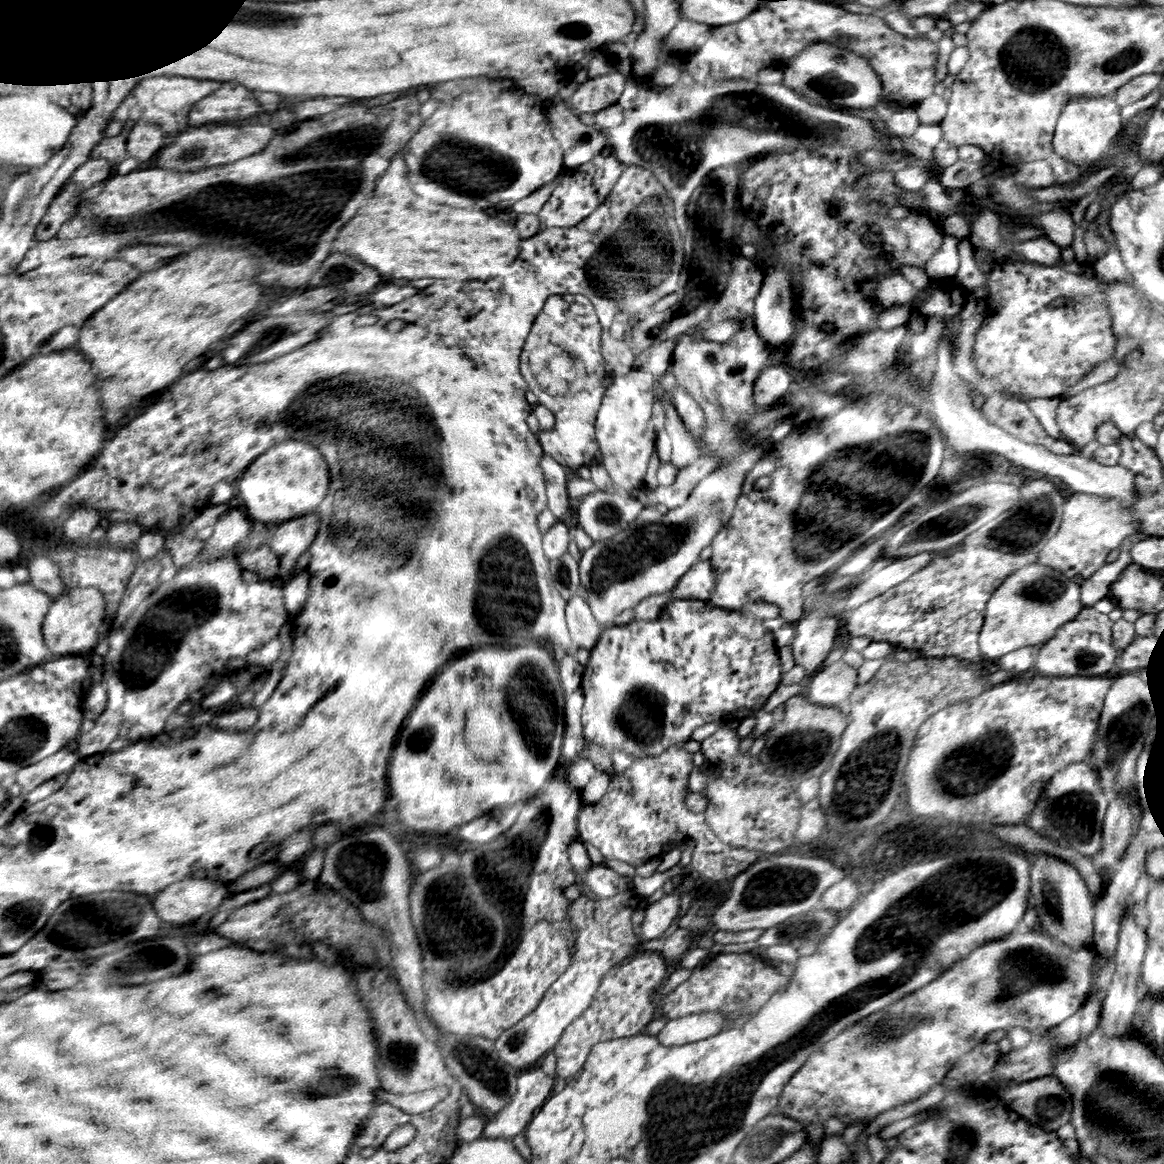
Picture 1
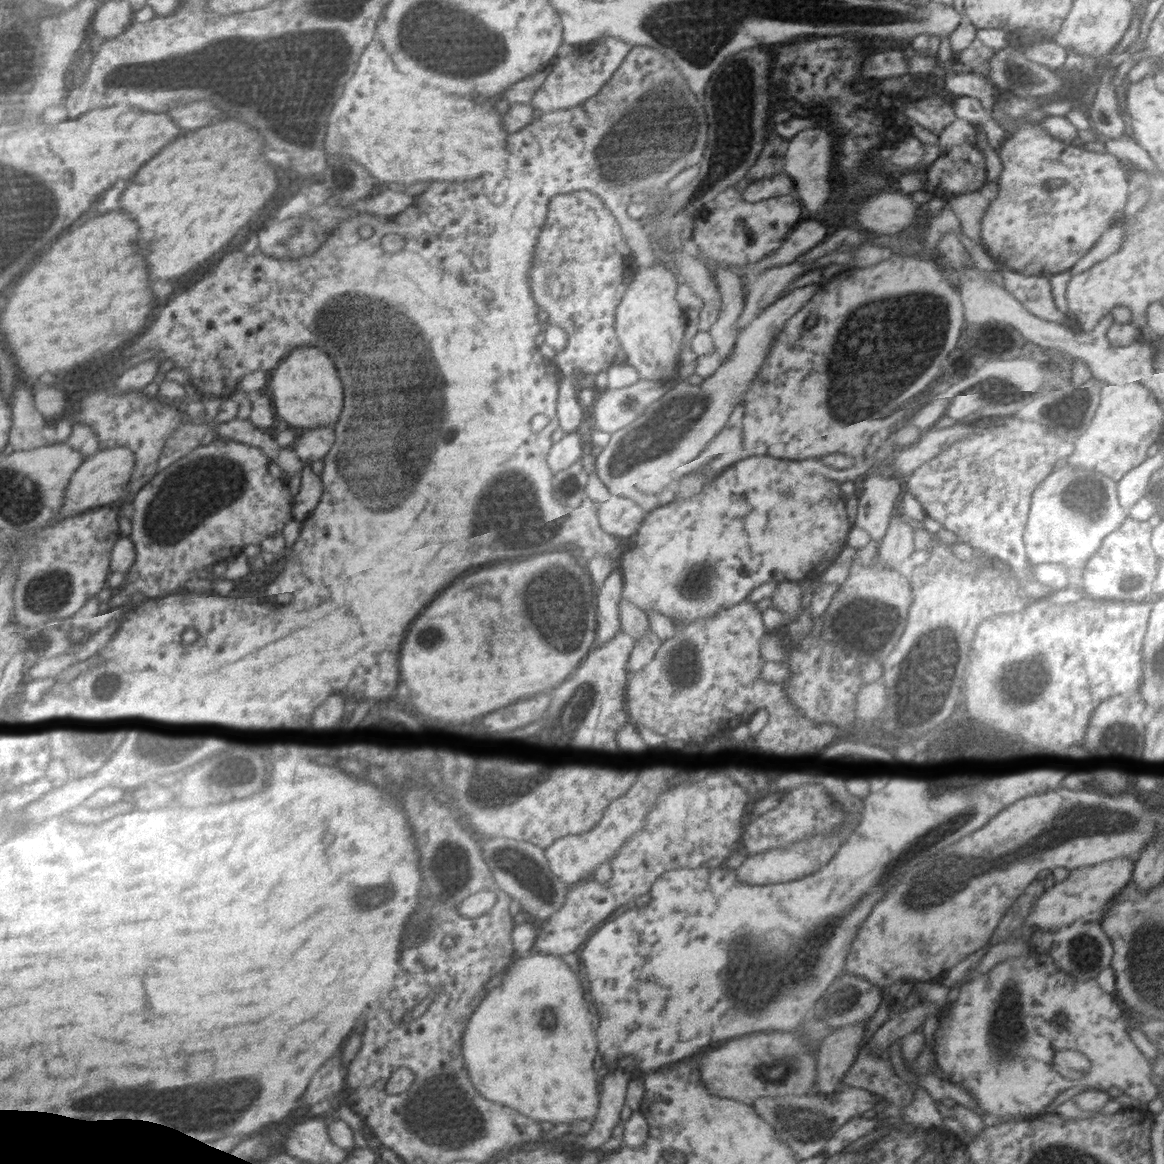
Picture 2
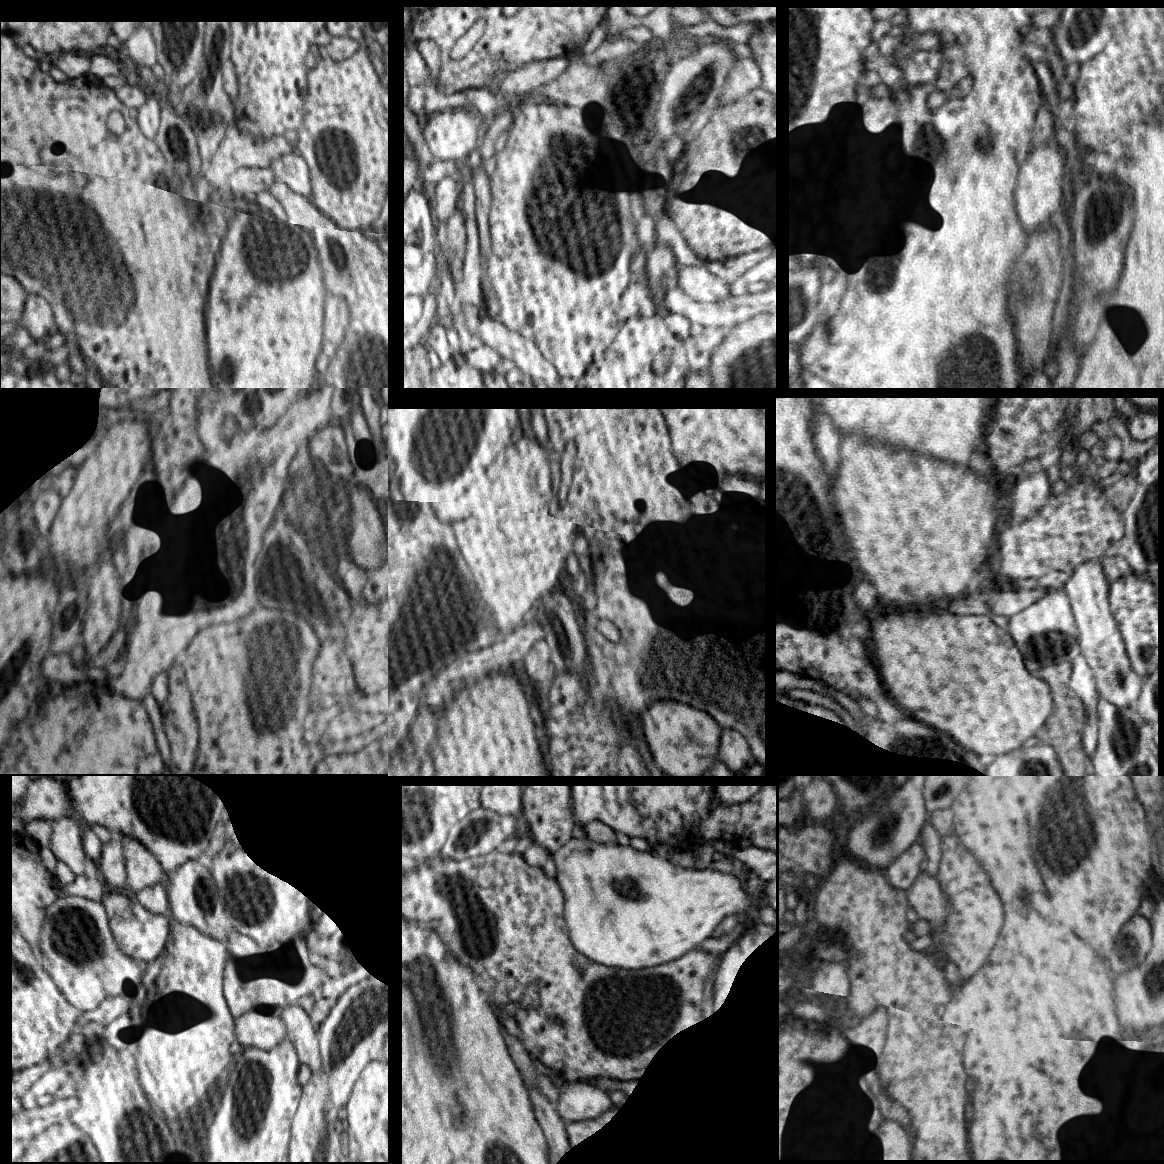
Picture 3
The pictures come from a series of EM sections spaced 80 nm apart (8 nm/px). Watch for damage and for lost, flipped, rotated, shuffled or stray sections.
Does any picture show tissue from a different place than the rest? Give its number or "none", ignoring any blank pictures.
none

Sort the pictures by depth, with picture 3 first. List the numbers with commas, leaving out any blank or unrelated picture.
3, 2, 1

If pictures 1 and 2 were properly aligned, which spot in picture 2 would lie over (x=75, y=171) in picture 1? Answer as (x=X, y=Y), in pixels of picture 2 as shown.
(x=103, y=14)

